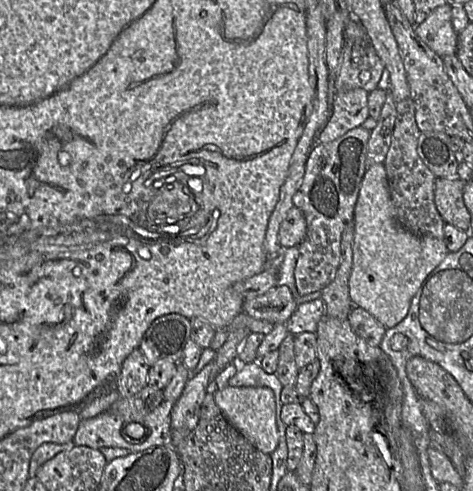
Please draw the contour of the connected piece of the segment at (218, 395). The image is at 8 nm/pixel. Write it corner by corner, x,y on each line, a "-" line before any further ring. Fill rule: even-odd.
227,385
214,393
214,399
227,421
253,446
267,454
276,449
280,436
277,427
277,400
272,389

